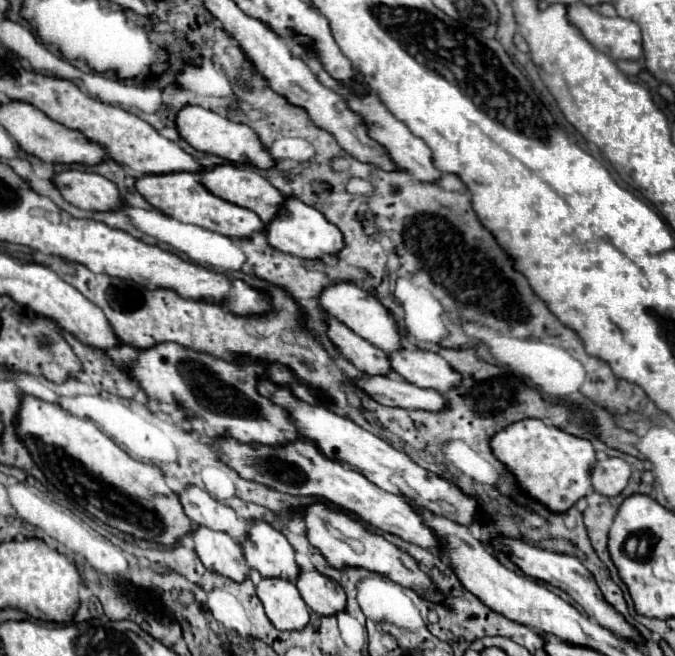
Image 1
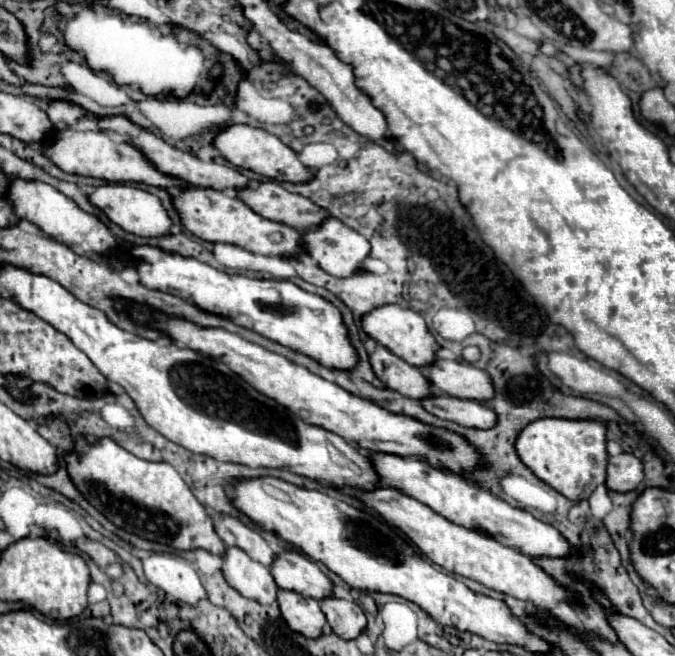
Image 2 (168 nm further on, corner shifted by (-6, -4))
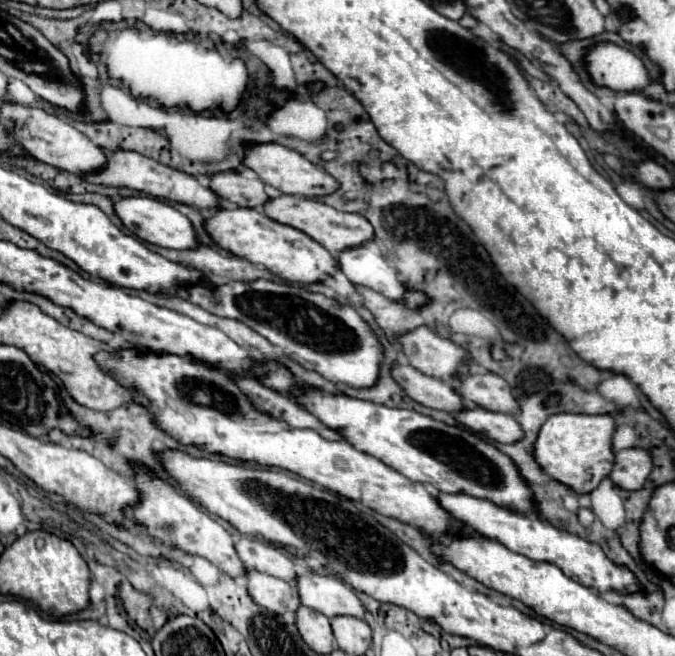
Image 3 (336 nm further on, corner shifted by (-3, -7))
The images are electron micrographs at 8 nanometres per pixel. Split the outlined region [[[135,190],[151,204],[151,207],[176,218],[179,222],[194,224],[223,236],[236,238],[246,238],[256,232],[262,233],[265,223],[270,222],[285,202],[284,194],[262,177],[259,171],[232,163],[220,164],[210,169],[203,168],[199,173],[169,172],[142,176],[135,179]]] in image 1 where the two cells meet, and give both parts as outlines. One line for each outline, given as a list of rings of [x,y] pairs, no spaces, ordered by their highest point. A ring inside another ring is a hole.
[[[224,163],[210,169],[203,168],[199,172],[199,181],[214,196],[254,211],[254,214],[257,214],[258,218],[265,223],[270,222],[270,219],[277,214],[278,209],[281,209],[281,204],[285,202],[284,194],[262,177],[259,171],[247,166]]]
[[[169,172],[168,174],[150,174],[135,179],[135,190],[156,210],[168,214],[185,224],[201,226],[227,237],[246,238],[250,234],[264,230],[265,222],[254,211],[226,202],[206,190],[199,181],[199,173]]]

